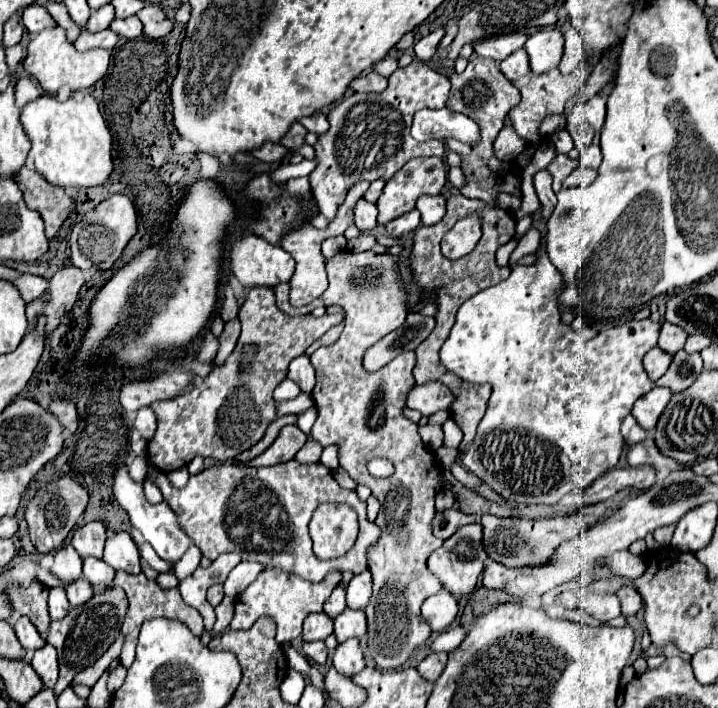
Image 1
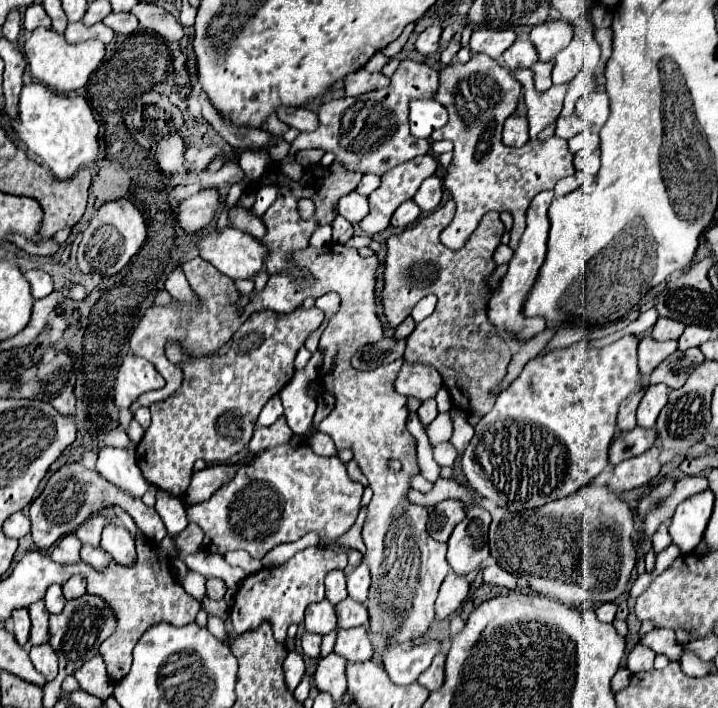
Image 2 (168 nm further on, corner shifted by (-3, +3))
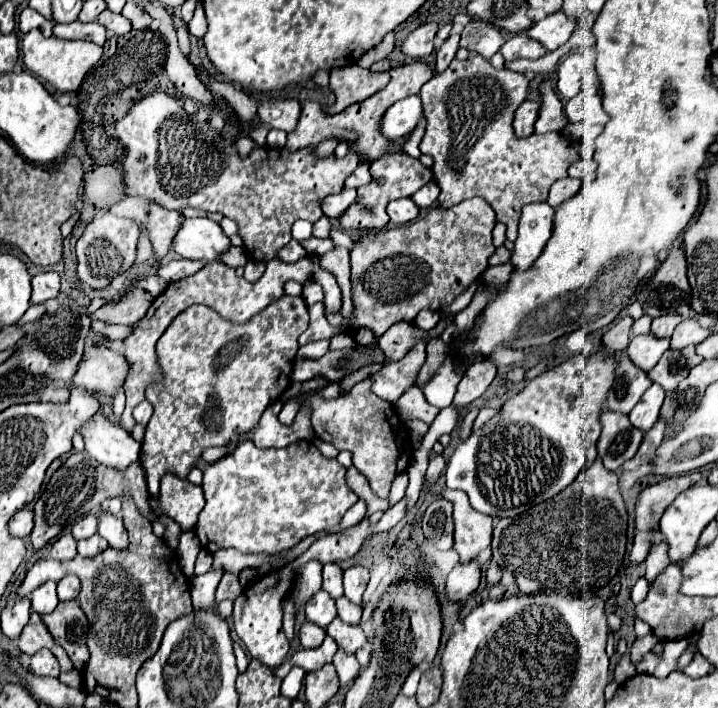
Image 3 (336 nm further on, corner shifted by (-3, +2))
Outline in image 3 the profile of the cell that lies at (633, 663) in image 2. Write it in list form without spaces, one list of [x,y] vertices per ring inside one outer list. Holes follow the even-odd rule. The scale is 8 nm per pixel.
[[[647,634],[647,636],[643,636],[643,638],[637,638],[635,644],[633,644],[633,648],[631,648],[631,662],[637,666],[637,664],[643,660],[643,656],[645,656],[657,642],[659,642],[659,638],[653,636],[653,634]]]

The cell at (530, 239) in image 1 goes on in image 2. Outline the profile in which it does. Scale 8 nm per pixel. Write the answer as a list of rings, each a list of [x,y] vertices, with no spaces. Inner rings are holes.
[[[483,53],[473,55],[467,63],[453,61],[447,65],[439,73],[439,89],[433,99],[447,109],[449,121],[433,131],[431,139],[449,139],[455,145],[443,185],[451,193],[457,213],[451,225],[441,233],[441,243],[455,251],[463,247],[487,211],[509,211],[513,215],[509,247],[517,247],[531,199],[545,189],[553,189],[559,179],[575,173],[573,153],[569,151],[567,141],[553,135],[545,141],[529,140],[521,148],[503,145],[501,129],[505,119],[519,105],[521,83],[509,73],[509,69]]]

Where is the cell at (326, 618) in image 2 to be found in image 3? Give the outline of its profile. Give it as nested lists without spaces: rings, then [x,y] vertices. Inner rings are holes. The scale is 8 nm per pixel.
[[[319,590],[315,596],[311,596],[311,600],[305,606],[305,612],[307,620],[321,628],[327,628],[327,624],[331,624],[333,618],[337,618],[335,600],[325,590]]]

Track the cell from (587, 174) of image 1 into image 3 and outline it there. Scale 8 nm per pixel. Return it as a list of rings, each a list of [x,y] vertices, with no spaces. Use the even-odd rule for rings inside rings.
[[[563,178],[563,180],[557,180],[553,186],[551,186],[551,192],[549,192],[549,204],[551,208],[557,208],[561,202],[565,202],[567,198],[571,198],[573,194],[577,194],[581,188],[581,182],[577,178]]]

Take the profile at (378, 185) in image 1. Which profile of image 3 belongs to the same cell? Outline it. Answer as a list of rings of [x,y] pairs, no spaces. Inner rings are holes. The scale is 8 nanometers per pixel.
[[[359,164],[357,170],[347,178],[345,188],[361,188],[363,184],[371,182],[371,174],[369,174],[369,166],[367,164]]]

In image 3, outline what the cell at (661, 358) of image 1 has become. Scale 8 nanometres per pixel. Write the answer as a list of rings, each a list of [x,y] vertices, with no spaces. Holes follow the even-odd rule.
[[[645,334],[635,336],[625,352],[637,368],[649,372],[667,350],[669,350],[669,338],[657,338],[653,334]]]

